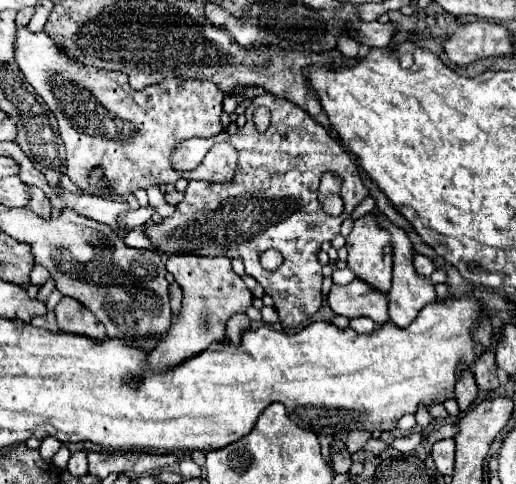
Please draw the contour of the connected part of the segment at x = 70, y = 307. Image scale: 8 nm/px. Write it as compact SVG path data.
M62 298L54 312L56 312L56 322L58 322L60 332L86 334L96 340L106 338L104 324L100 324L96 316L92 316L92 312L88 312L88 308L84 308L78 300Z

